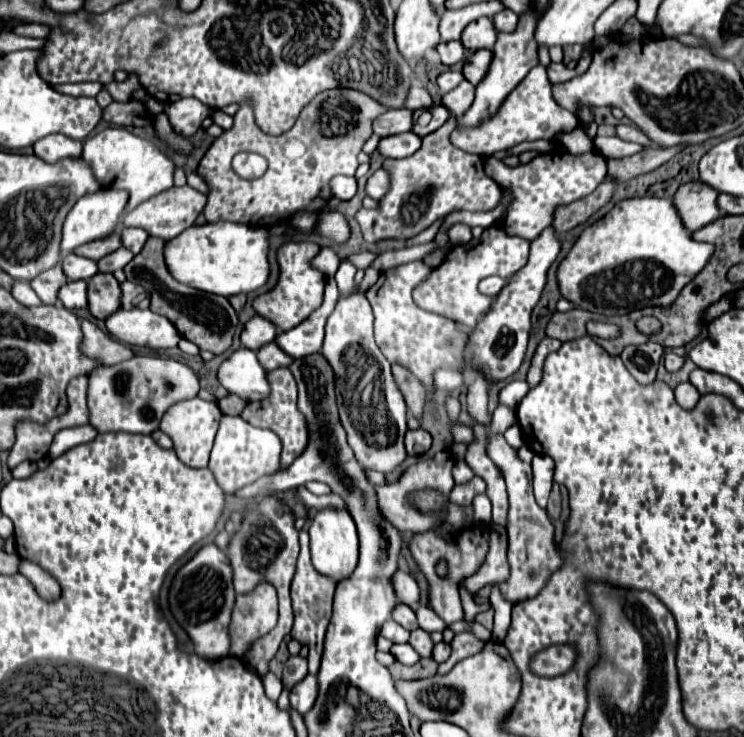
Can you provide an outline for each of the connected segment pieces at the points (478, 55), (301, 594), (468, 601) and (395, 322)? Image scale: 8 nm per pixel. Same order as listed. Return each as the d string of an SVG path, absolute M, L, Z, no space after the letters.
M479 50L479 52L473 52L467 60L465 60L465 66L463 66L463 76L471 82L471 84L479 84L481 78L487 74L489 70L489 64L491 64L491 50Z
M303 528L299 532L299 542L301 542L301 552L299 552L299 560L297 560L297 572L291 584L291 600L293 600L293 630L291 630L291 638L295 638L301 646L309 648L309 656L307 656L307 664L309 664L309 674L317 674L319 672L319 664L321 664L321 654L323 654L323 640L325 640L325 632L327 632L327 624L331 618L331 604L333 604L333 592L335 592L335 582L327 576L321 576L313 564L311 564L311 556L309 556L309 534L307 528Z
M467 596L467 598L461 598L461 602L463 602L463 612L465 612L465 616L463 616L463 620L465 622L475 622L475 616L477 616L477 612L479 612L479 606L473 602L473 596Z
M419 262L401 264L397 268L381 272L375 286L367 290L367 300L375 314L375 342L389 362L399 362L407 366L429 390L433 388L433 370L447 366L459 370L463 364L463 354L467 346L467 334L453 322L439 314L421 310L413 298L411 290L431 272L429 266Z

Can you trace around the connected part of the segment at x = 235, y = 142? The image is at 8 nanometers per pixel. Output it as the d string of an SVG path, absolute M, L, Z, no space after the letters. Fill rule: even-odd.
M329 90L315 96L315 100L301 110L299 120L289 132L281 136L271 136L257 128L253 108L241 104L239 112L235 114L233 128L223 132L211 144L197 168L197 174L209 186L207 206L203 210L207 222L227 220L247 226L269 228L277 220L291 218L291 214L299 210L319 212L331 198L329 180L337 174L355 174L359 166L357 154L361 152L365 140L373 134L371 124L385 110L387 108L383 108L377 100L363 92ZM291 138L297 138L305 144L305 154L301 158L291 160L283 154L283 144ZM237 152L257 152L265 156L269 162L269 170L257 180L239 178L231 168L231 160Z

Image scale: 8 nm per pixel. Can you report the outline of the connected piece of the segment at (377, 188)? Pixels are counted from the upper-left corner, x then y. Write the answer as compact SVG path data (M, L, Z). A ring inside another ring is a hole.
M379 168L369 176L369 180L365 184L365 192L373 200L379 200L387 190L389 190L389 174L383 168Z

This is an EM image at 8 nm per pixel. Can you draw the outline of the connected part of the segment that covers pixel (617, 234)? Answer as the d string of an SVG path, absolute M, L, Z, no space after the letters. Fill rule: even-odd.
M645 196L617 202L603 218L587 226L557 268L561 296L573 306L621 316L635 308L669 306L713 254L713 246L693 242L671 200Z

